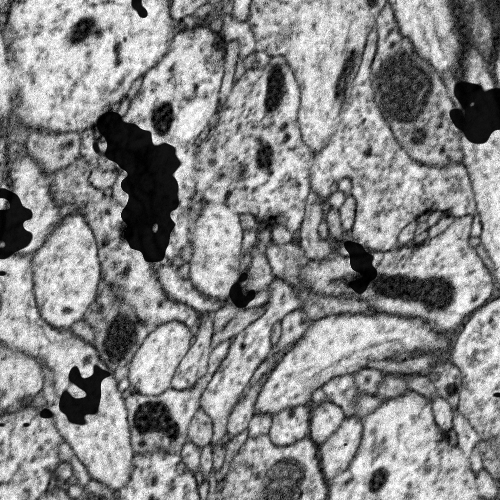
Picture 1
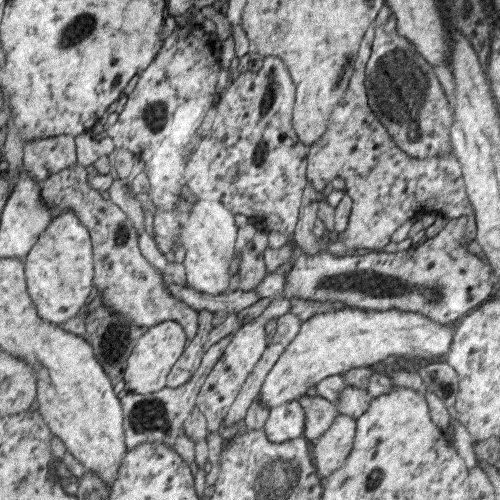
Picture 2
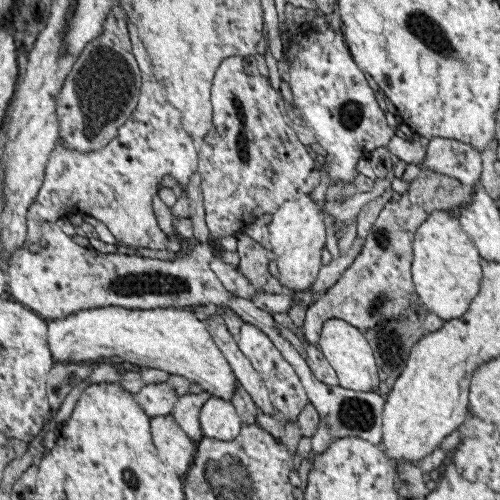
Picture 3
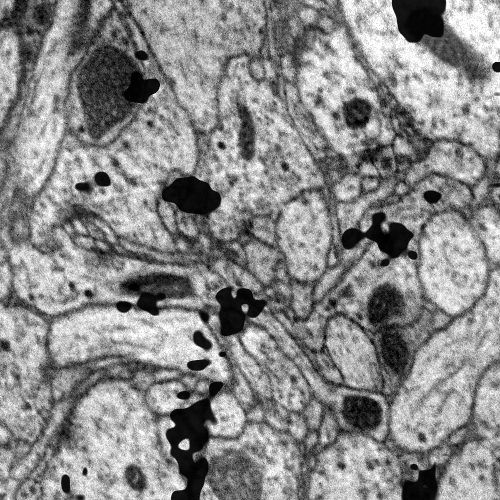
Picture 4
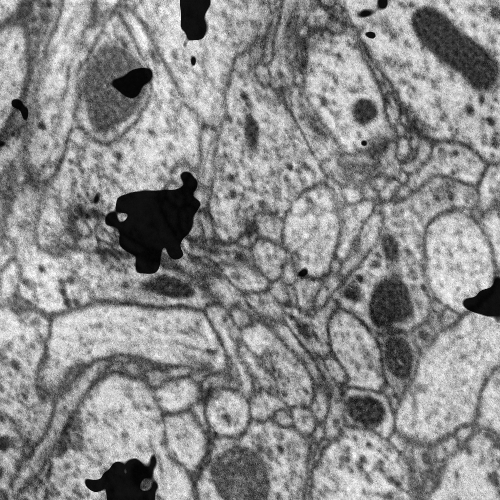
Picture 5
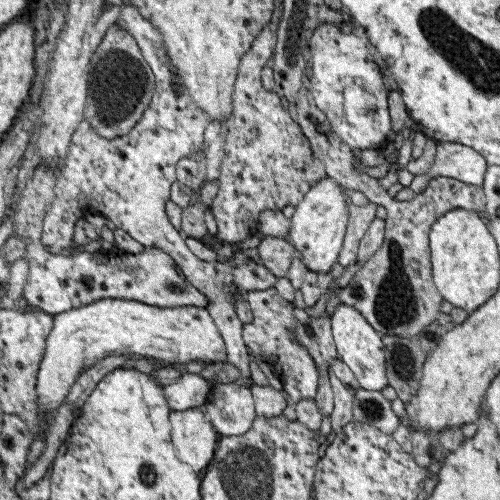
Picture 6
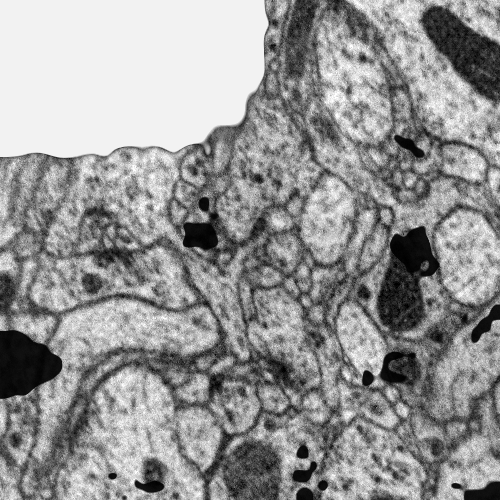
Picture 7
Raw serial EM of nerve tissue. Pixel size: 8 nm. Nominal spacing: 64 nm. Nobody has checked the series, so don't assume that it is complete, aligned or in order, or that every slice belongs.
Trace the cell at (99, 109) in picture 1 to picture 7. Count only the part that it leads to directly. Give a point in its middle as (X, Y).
(463, 47)

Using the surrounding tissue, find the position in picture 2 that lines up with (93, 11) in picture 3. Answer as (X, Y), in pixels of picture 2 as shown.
(406, 11)

